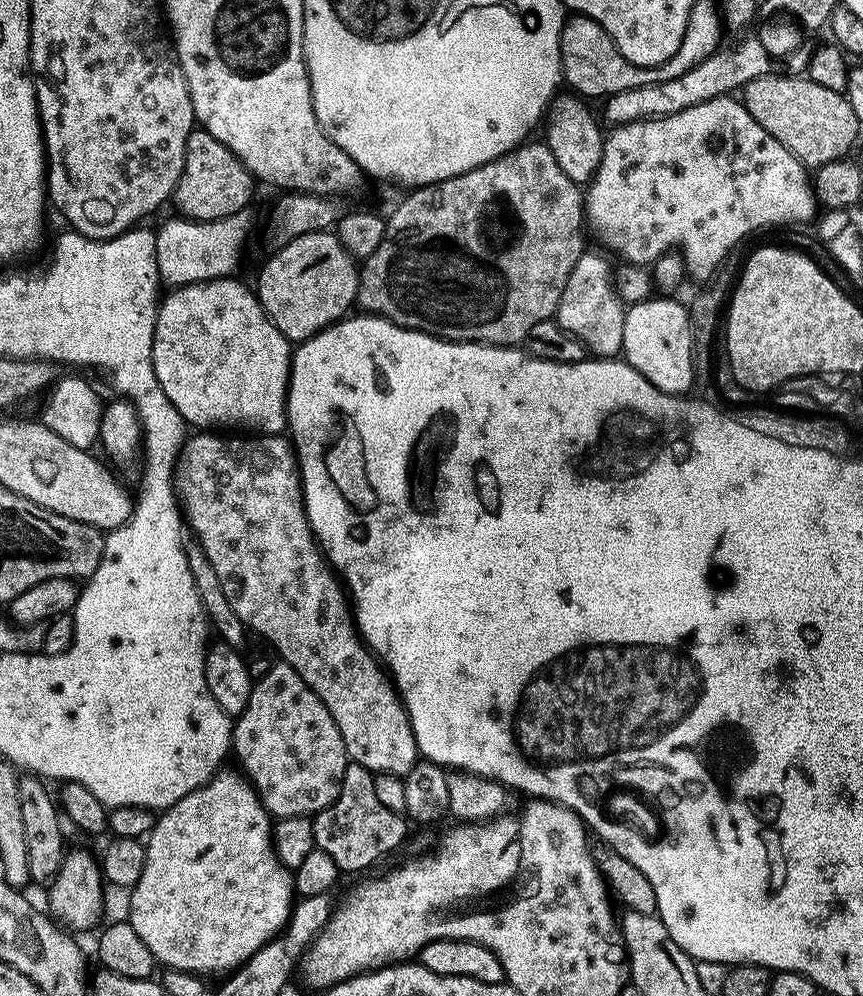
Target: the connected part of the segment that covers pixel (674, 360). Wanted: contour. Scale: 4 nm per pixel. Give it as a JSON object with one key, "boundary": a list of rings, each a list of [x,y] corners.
{"boundary":[[[649,298],[625,311],[622,326],[622,356],[654,387],[663,392],[688,394],[694,388],[692,327],[687,307],[676,298]]]}

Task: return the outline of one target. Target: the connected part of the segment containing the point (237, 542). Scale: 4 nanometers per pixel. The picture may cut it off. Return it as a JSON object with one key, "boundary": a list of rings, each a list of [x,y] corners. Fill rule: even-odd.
{"boundary":[[[200,430],[192,435],[185,439],[184,449],[180,452],[179,460],[176,461],[174,487],[187,527],[190,529],[191,535],[192,532],[196,535],[195,543],[206,554],[206,558],[210,558],[210,566],[214,566],[214,570],[218,574],[218,582],[222,582],[222,590],[226,594],[234,614],[238,614],[241,622],[251,631],[253,628],[258,635],[265,636],[276,647],[276,652],[280,655],[277,657],[283,663],[290,665],[312,687],[314,694],[318,694],[318,698],[324,703],[326,710],[330,710],[330,714],[342,734],[344,749],[351,763],[361,764],[367,772],[373,774],[404,778],[418,764],[418,753],[412,727],[385,669],[373,659],[364,641],[360,639],[350,615],[349,605],[346,603],[345,593],[342,591],[337,577],[330,571],[329,565],[312,535],[304,513],[304,495],[300,492],[300,469],[296,463],[296,454],[292,451],[291,439],[284,434],[217,434],[212,430]]]}

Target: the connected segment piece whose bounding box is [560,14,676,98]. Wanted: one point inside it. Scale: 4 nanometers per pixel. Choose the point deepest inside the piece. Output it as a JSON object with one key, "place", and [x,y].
{"place":[591,65]}

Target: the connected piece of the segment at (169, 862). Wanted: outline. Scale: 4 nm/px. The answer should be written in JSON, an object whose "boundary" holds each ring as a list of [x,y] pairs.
{"boundary":[[[225,770],[217,771],[216,775],[212,777],[207,783],[201,785],[200,788],[195,788],[190,794],[186,794],[179,800],[178,803],[170,805],[169,808],[163,809],[155,817],[154,823],[152,825],[152,829],[148,832],[146,836],[146,843],[143,845],[144,847],[144,865],[142,866],[141,876],[137,878],[136,883],[132,885],[130,888],[130,893],[132,893],[132,897],[128,900],[128,916],[126,916],[127,923],[131,924],[134,931],[137,932],[138,937],[140,937],[141,942],[145,943],[146,946],[152,951],[152,955],[155,956],[155,959],[159,961],[159,963],[165,969],[175,970],[177,972],[190,972],[193,974],[199,974],[201,977],[208,978],[208,975],[211,972],[224,972],[220,974],[228,974],[233,970],[240,967],[241,964],[244,964],[252,957],[254,953],[258,951],[259,948],[263,944],[267,944],[268,941],[273,940],[274,937],[279,936],[281,932],[284,931],[289,919],[290,913],[294,907],[294,891],[293,891],[293,877],[289,874],[289,871],[281,864],[280,860],[277,859],[276,853],[274,851],[274,824],[270,819],[268,812],[264,809],[264,805],[260,803],[260,798],[257,796],[256,791],[252,786],[246,783],[239,775],[231,776],[230,773],[224,772]]]}

